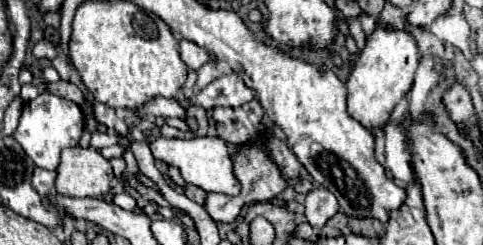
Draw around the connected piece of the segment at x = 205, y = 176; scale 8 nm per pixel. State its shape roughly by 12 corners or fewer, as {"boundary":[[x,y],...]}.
{"boundary":[[155,138],[155,158],[185,182],[237,196],[225,140]]}

